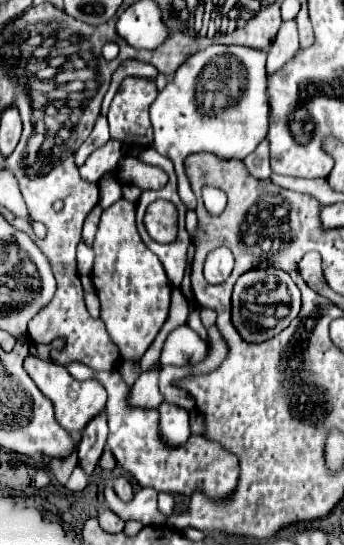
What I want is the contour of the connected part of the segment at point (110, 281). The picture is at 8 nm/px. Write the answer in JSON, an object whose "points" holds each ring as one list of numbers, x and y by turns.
{"points":[[121,197,103,211,93,251,95,267,91,279,101,301,101,319,105,321,111,341,119,347,121,357,125,361,135,361,147,351,163,327,171,301,171,285,165,277,165,269,137,233,135,203]]}

